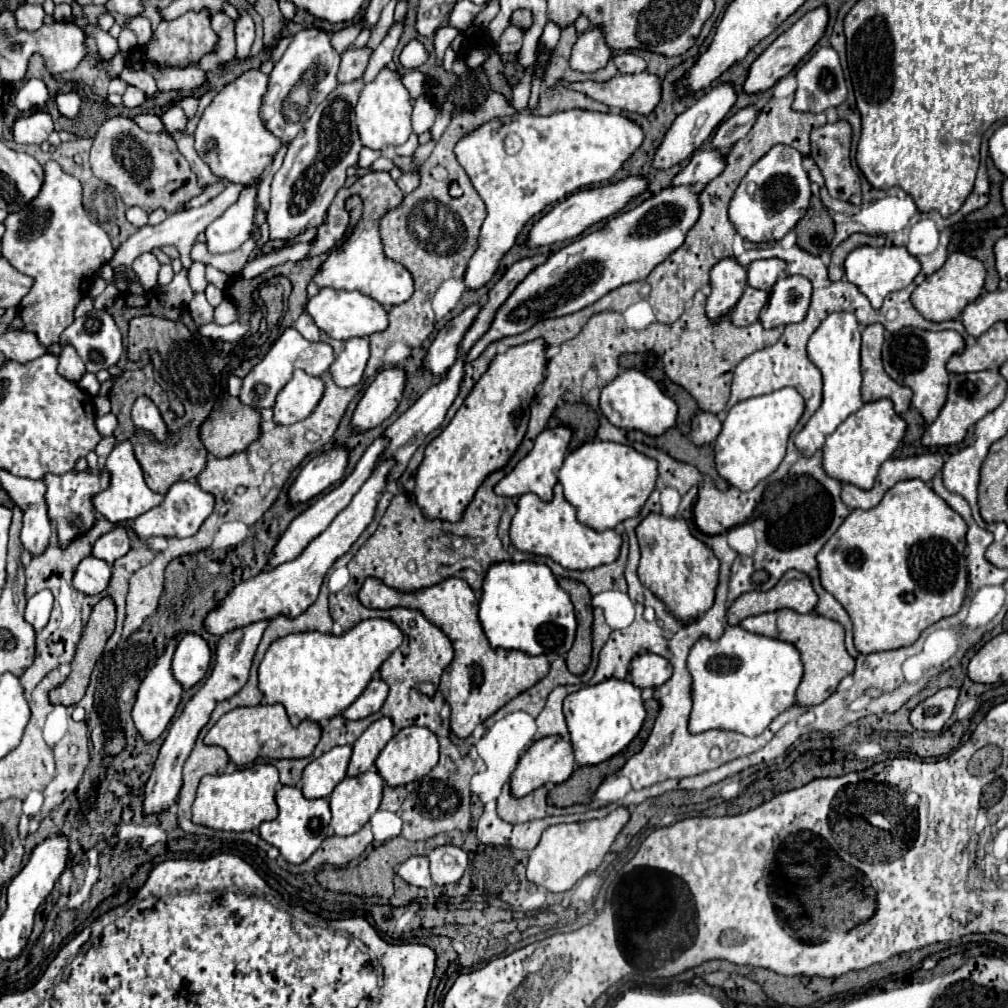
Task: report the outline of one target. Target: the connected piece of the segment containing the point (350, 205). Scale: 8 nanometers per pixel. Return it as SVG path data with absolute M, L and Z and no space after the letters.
M357 195L351 196L346 200L345 207L350 215L349 228L351 229L347 230L347 236L348 236L353 231L352 228L356 226L356 224L361 218L362 211L363 211L363 202L359 196Z

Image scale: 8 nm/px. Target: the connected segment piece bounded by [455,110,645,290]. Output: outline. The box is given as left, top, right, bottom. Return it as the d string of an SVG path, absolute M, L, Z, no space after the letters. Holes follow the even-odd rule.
M567 110L551 116L519 112L503 118L493 134L491 122L487 122L461 138L455 146L457 160L487 206L479 248L469 260L463 278L465 290L479 290L495 276L519 232L535 214L553 202L565 200L583 186L601 184L613 178L643 144L643 138L641 126L627 116L587 110ZM511 134L517 134L523 142L521 150L515 154L505 150L505 138Z

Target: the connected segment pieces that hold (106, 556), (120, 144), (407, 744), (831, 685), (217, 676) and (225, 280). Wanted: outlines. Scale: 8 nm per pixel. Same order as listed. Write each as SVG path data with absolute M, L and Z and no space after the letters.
M117 526L113 532L101 536L101 538L95 542L93 556L105 560L107 564L113 564L117 558L125 556L125 554L131 550L131 546L133 546L133 542L131 542L131 538L127 536L125 528L123 528L123 526Z
M121 116L107 120L99 128L91 148L91 170L97 178L115 186L127 208L139 206L147 214L157 208L163 208L167 214L181 212L191 198L205 190L205 186L197 184L197 176L191 172L187 160L177 152L169 134L145 132L131 118Z
M409 726L409 728L403 728L401 732L397 732L389 740L389 744L379 754L379 758L375 762L375 768L377 768L379 776L385 780L385 784L395 788L395 786L405 786L409 782L415 782L415 780L423 778L425 774L431 772L431 768L437 764L437 760L439 760L437 736L427 728Z
M777 610L759 616L749 616L741 622L741 628L753 634L761 634L767 638L777 638L783 642L793 644L801 652L801 660L805 666L803 680L797 688L797 704L799 706L813 706L827 700L839 686L839 682L855 670L855 660L845 650L845 632L843 626L831 618L811 614L799 614L795 610Z
M257 622L257 624L251 624L249 628L239 628L237 632L227 632L221 636L219 644L217 644L217 660L215 660L215 666L213 666L213 672L211 676L207 678L207 682L199 688L199 692L187 702L185 710L181 712L181 716L171 724L169 728L169 734L159 750L159 758L153 766L153 772L151 772L151 778L147 780L145 784L145 798L143 798L143 816L151 816L151 814L159 814L163 810L169 810L171 804L177 800L179 792L181 792L181 786L183 786L183 780L181 780L181 768L185 764L185 760L189 758L193 746L195 746L195 740L197 740L197 730L201 730L207 722L209 722L209 716L215 708L217 702L221 700L227 700L229 696L237 694L245 680L249 678L249 668L251 668L251 660L253 660L253 654L257 650L257 644L263 636L263 630L267 628L269 622Z
M207 266L207 280L209 284L217 286L219 290L225 290L229 286L229 276L223 272L217 272L213 266Z

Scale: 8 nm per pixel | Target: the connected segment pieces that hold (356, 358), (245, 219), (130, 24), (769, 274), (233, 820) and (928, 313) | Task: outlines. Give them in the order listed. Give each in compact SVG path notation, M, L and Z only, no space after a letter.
M351 338L345 342L343 352L331 364L329 372L333 382L341 388L351 388L361 382L365 364L369 360L369 340L367 338Z
M247 186L239 200L205 230L205 246L211 254L231 252L239 248L253 230L257 186Z
M133 16L133 18L127 18L125 28L129 28L129 30L135 32L139 44L145 44L145 42L149 40L149 36L153 34L151 22L149 22L149 18L145 18L145 16Z
M769 258L769 260L755 260L749 266L747 272L747 282L749 286L757 288L757 290L765 290L771 292L773 284L779 280L779 274L785 270L785 262L777 260L777 258Z
M255 764L251 768L235 770L233 774L205 776L197 788L197 798L193 802L193 822L231 832L251 832L265 820L277 818L275 786L279 784L279 774L273 764Z
M953 252L941 270L927 276L923 280L923 284L919 284L915 288L915 292L911 296L913 306L919 310L921 316L925 316L931 322L955 320L961 316L963 308L981 294L985 276L987 276L987 270L985 270L983 262L979 262L977 258L971 258L967 254L961 254L961 252Z

